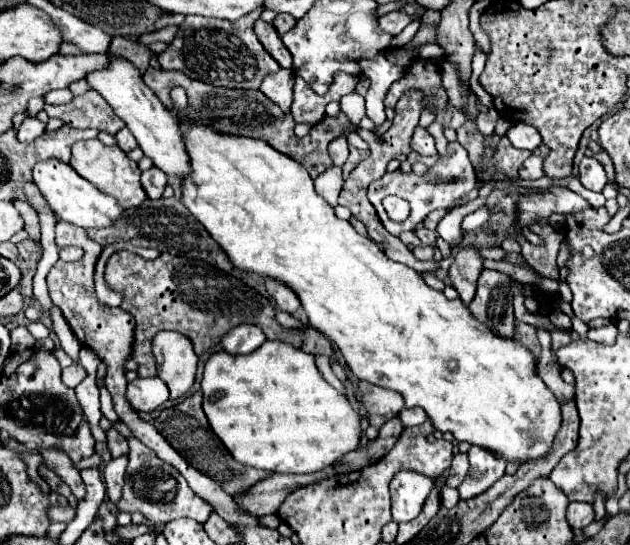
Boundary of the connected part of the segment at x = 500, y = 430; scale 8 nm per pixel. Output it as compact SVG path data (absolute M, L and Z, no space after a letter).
M115 56L105 70L87 74L87 82L125 122L139 148L157 168L179 180L191 174L183 178L183 204L227 252L231 262L239 270L277 278L291 286L309 316L309 324L337 344L347 366L359 380L399 392L405 408L423 408L437 432L451 432L457 442L487 448L505 462L525 464L549 454L561 426L561 404L537 376L535 356L517 340L489 332L483 322L471 316L459 298L447 300L443 292L429 288L419 272L389 260L373 240L359 236L347 220L339 220L333 206L315 192L313 178L305 166L277 152L263 140L223 136L211 128L189 122L181 122L179 128L179 120L175 120L173 112L167 112L151 88L147 88L139 70L119 56Z

